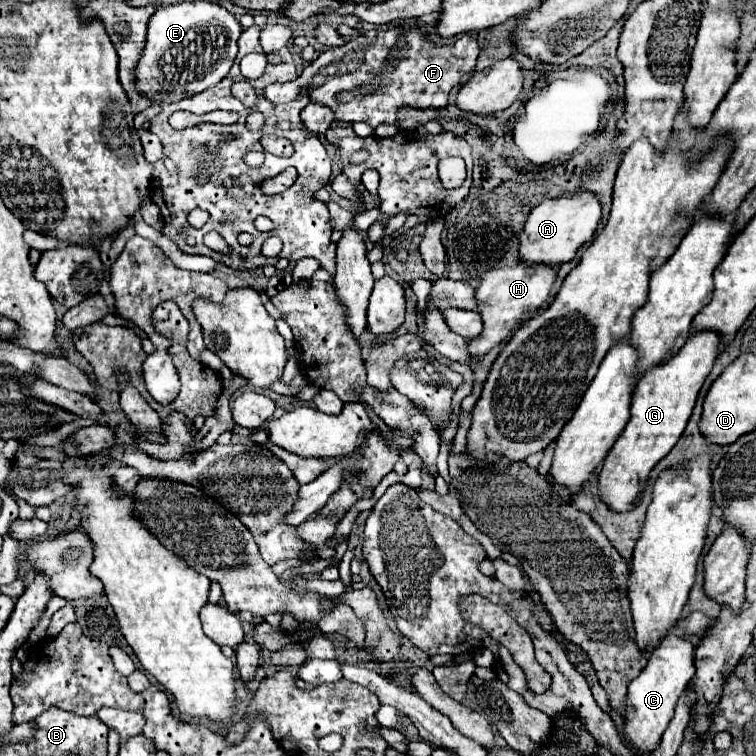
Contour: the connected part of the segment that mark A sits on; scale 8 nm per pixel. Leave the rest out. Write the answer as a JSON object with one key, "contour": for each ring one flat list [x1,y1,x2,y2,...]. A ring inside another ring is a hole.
{"contour":[[576,192,572,196,544,200,532,212,528,214,524,222,524,230,520,234,520,260,528,266,546,264,546,266,558,266,564,262,570,262,578,248,592,240,596,226,600,222,600,202,590,192]]}

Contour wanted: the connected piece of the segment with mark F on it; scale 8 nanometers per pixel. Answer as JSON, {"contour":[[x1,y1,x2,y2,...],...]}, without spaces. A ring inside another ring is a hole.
{"contour":[[392,26,386,30,368,30,366,34,356,36,344,46,328,48,326,52,322,52,314,62,310,62,310,66,302,70,302,74,294,82,270,84,264,90,264,96,270,98,270,102,279,104,294,100,294,96,306,94,312,102,328,106,336,114,338,122,346,122,346,124,366,122,372,128,376,128,378,124,396,124,396,114,402,104,410,104,414,108,444,108,450,90,460,86,466,74,474,72,478,52,480,48,476,40,468,34,456,40,456,44,438,46,430,42,424,34,420,34,416,28,406,30,402,26]]}

